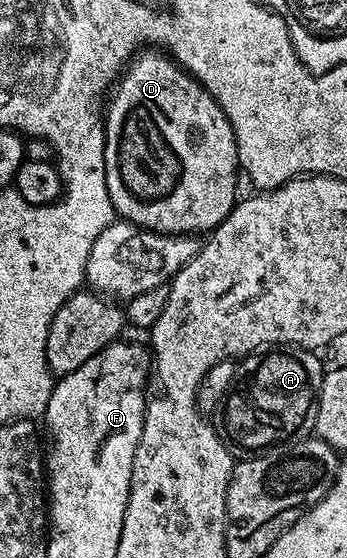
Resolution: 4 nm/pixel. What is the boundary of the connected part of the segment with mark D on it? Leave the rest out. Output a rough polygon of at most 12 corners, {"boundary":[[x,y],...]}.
{"boundary":[[176,59],[104,108],[114,212],[160,235],[231,213],[235,133]]}

